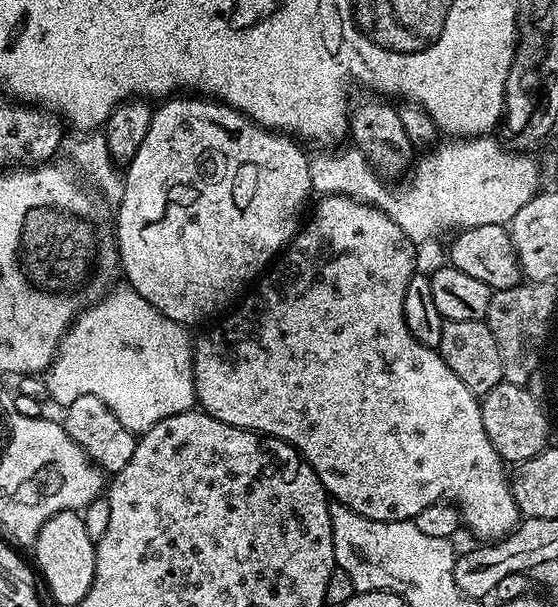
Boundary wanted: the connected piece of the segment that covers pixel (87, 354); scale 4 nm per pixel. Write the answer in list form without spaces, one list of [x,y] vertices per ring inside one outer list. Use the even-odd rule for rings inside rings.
[[[115,287],[103,300],[82,309],[64,334],[54,361],[44,373],[48,397],[65,406],[76,402],[76,398],[84,398],[84,394],[92,394],[120,418],[128,431],[147,432],[156,422],[164,422],[164,418],[172,418],[172,414],[184,414],[195,407],[194,345],[192,336],[186,332],[189,331],[183,325],[160,314],[156,306],[140,298],[134,288]]]

